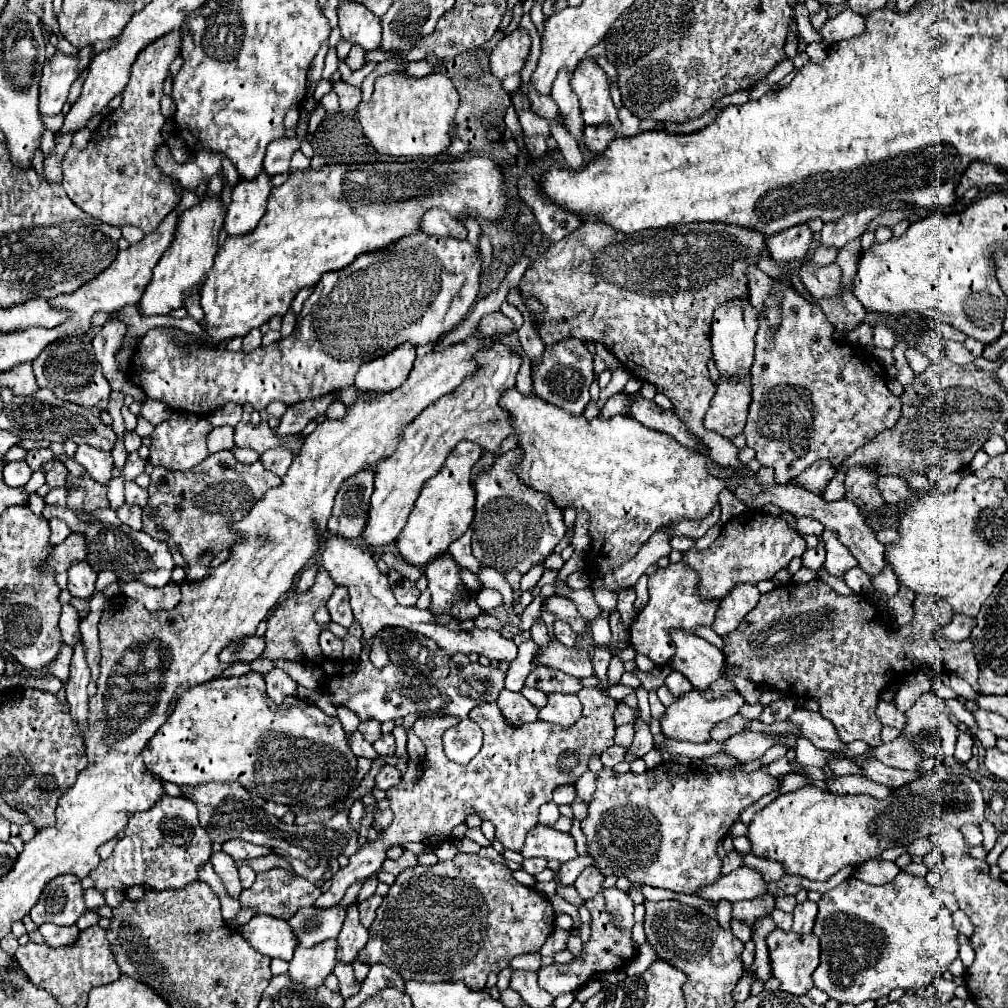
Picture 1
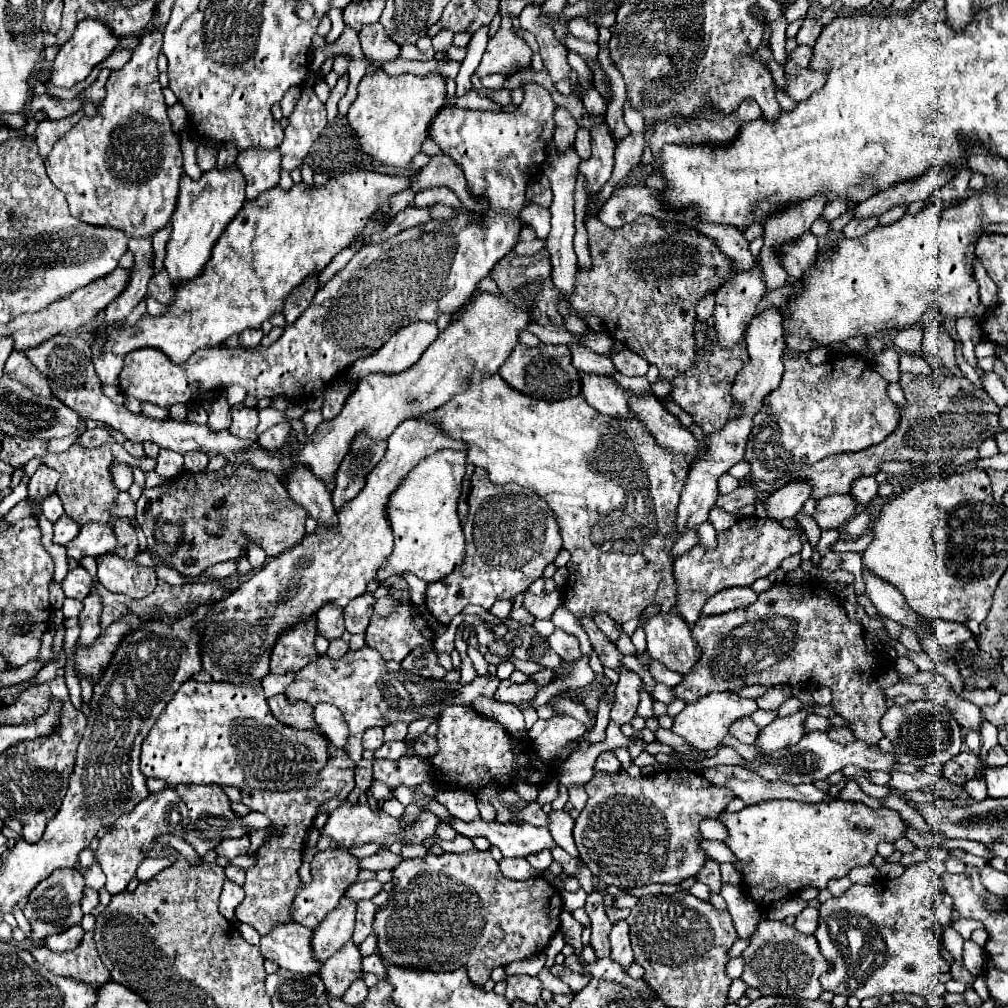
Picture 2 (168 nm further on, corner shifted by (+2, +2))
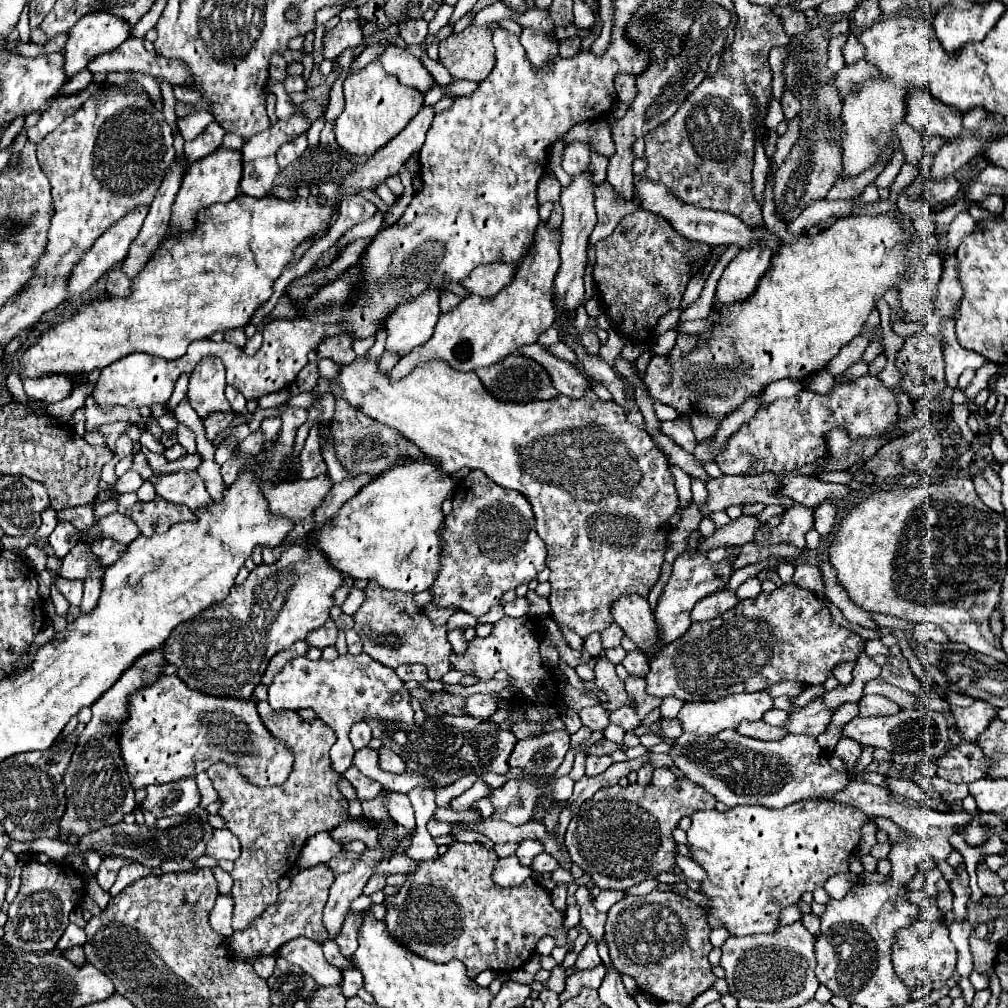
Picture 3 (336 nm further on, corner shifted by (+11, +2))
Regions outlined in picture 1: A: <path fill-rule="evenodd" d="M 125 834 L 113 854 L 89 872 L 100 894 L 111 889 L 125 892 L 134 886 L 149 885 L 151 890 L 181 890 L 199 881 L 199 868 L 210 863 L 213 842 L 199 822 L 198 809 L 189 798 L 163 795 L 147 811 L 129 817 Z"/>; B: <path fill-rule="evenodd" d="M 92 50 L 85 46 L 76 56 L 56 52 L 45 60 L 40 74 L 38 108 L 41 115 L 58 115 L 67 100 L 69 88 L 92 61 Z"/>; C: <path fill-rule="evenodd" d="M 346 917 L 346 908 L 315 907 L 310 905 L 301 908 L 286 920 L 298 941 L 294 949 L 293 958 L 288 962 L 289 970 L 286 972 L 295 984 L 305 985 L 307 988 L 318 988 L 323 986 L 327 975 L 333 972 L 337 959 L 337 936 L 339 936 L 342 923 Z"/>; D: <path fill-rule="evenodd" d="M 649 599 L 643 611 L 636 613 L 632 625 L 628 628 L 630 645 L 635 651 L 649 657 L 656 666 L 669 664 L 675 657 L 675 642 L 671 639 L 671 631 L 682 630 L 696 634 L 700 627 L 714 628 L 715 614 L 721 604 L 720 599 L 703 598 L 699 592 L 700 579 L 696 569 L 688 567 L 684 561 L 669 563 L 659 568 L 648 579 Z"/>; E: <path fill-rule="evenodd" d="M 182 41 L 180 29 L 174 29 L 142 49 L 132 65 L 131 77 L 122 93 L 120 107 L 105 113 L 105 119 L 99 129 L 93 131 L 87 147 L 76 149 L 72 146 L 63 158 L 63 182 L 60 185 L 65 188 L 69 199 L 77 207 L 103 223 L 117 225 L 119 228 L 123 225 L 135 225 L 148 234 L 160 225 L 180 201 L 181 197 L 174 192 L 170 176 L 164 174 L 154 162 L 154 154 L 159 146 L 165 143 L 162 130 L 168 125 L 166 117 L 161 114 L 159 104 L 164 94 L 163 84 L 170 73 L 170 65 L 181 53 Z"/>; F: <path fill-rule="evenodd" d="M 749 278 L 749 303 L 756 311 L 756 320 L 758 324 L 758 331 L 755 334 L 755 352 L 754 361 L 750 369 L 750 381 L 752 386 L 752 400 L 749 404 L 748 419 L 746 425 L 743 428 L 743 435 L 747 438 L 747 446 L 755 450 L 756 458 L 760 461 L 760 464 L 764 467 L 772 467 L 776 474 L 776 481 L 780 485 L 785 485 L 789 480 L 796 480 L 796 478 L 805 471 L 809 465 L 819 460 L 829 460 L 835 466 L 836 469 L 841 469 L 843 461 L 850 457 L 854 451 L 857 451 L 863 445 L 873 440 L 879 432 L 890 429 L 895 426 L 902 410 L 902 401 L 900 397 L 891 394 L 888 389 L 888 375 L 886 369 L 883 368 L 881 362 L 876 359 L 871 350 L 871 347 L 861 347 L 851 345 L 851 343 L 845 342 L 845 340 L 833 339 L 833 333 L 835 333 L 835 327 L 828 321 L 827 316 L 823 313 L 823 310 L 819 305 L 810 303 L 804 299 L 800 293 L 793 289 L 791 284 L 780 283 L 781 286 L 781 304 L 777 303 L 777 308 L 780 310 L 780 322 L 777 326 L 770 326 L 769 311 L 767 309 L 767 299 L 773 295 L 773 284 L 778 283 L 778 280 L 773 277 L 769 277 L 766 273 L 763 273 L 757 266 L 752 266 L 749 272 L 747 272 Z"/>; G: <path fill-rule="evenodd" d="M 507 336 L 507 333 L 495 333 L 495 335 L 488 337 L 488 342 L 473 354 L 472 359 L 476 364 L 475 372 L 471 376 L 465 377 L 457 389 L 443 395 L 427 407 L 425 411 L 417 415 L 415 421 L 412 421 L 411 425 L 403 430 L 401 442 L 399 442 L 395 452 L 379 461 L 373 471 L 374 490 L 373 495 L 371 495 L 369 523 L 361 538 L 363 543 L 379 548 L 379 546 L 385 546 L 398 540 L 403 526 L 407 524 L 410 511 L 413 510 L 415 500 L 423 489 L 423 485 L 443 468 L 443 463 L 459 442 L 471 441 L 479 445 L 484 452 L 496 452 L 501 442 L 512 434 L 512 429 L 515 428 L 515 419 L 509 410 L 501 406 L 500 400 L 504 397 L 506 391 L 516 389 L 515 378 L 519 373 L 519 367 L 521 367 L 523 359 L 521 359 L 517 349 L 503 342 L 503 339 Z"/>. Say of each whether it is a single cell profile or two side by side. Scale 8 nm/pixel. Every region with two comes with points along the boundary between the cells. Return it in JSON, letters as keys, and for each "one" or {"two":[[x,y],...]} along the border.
{"A":"one","B":"one","C":{"two":[[336,940],[330,938],[312,946],[298,946]]},"D":"one","E":"one","F":"one","G":"one"}

